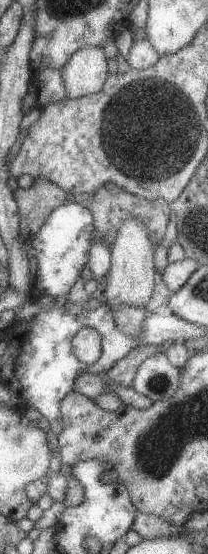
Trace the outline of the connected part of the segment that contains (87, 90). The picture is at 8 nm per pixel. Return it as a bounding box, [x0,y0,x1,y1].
[60,45,109,99]

